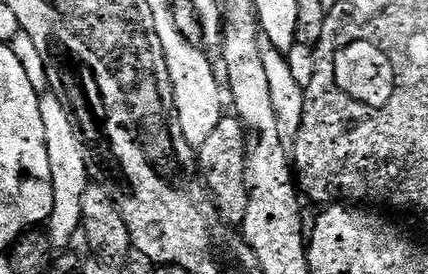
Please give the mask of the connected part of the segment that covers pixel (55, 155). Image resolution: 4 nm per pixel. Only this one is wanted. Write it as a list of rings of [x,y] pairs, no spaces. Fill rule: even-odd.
[[[49,90],[39,95],[40,118],[44,118],[44,142],[48,146],[48,164],[52,166],[52,188],[54,201],[52,214],[48,221],[48,235],[51,245],[66,244],[75,235],[79,235],[82,227],[82,207],[80,198],[86,187],[91,184],[91,169],[88,167],[88,148],[84,143],[74,117],[61,95]]]

